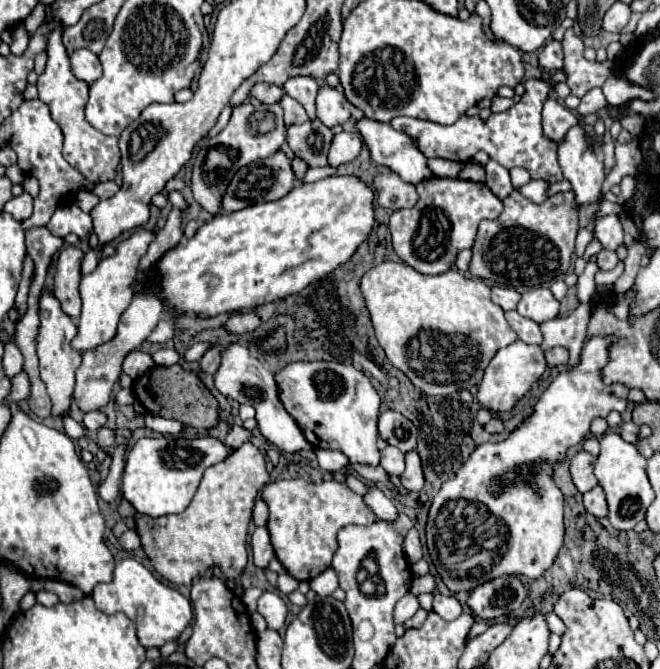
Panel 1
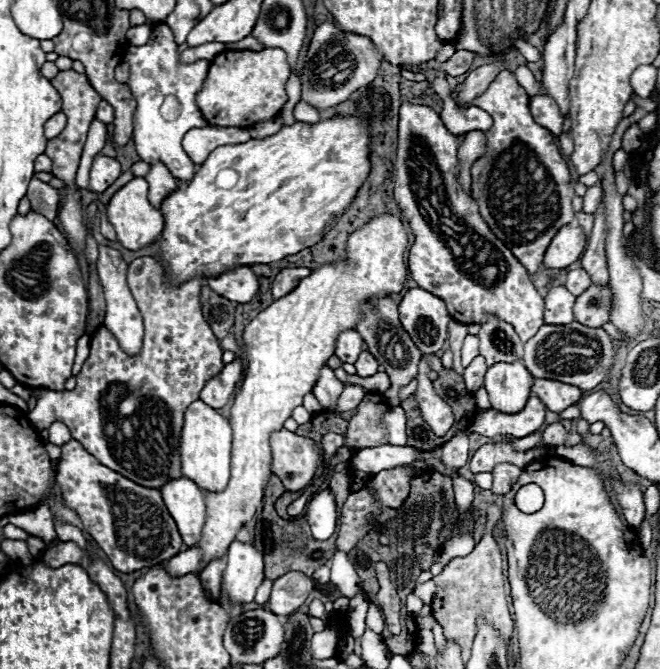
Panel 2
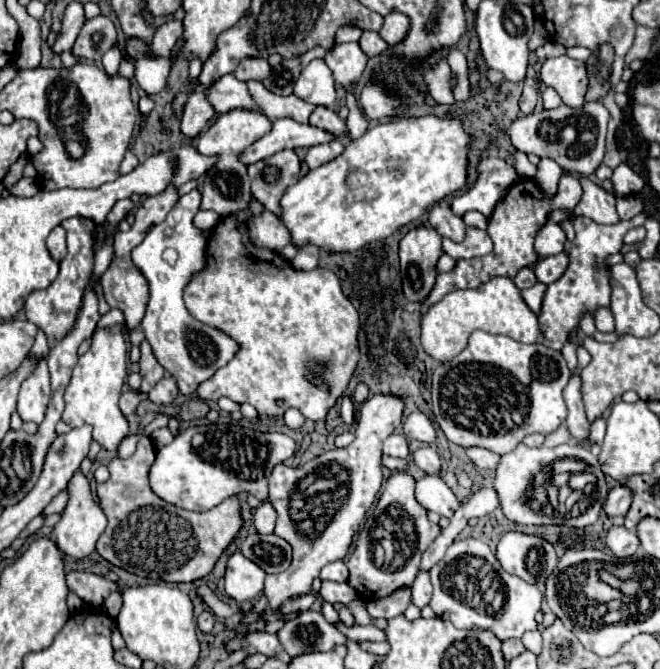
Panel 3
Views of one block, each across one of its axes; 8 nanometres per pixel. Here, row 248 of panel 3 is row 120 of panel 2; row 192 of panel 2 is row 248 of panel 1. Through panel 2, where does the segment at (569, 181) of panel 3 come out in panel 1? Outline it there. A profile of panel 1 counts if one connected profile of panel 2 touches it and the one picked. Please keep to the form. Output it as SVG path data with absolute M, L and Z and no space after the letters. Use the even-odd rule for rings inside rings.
M518 190L508 194L504 202L504 212L496 220L482 220L472 248L470 274L476 278L486 278L496 284L528 290L532 286L542 286L556 276L562 276L570 268L574 240L578 234L578 212L572 208L574 192L558 192L550 196L544 204L532 204Z

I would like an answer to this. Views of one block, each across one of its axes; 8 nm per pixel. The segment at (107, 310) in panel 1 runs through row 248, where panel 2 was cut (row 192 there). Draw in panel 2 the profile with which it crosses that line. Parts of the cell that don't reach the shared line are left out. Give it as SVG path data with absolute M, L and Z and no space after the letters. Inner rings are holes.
M134 176L128 184L124 184L108 202L106 206L106 218L114 226L118 242L128 250L140 250L150 246L164 228L162 214L148 202L148 182L144 178Z

